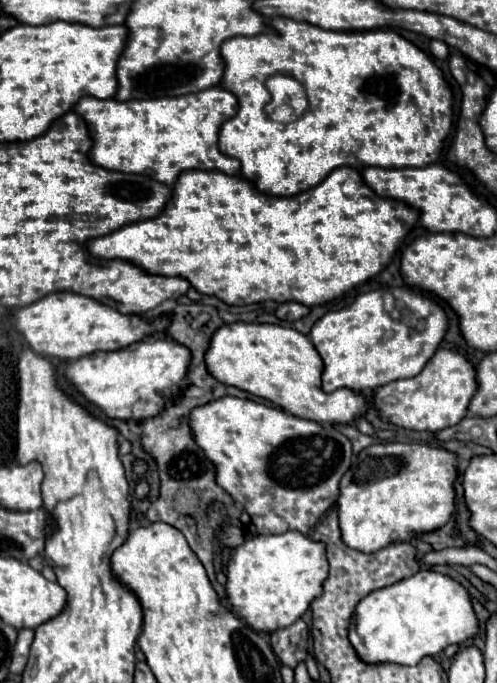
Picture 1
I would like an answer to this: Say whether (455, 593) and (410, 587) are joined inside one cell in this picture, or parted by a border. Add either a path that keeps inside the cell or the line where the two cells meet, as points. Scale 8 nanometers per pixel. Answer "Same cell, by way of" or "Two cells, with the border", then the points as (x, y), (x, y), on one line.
Same cell, by way of (423, 592)

